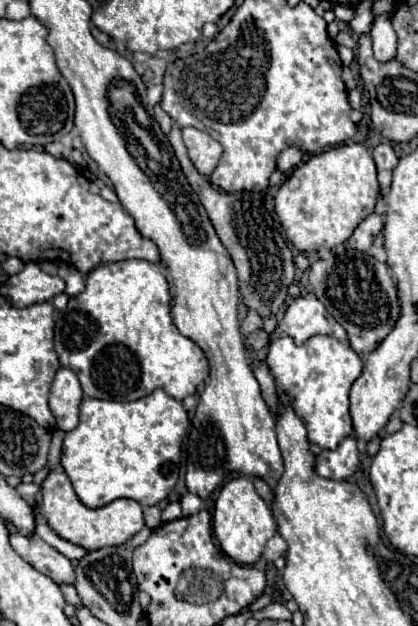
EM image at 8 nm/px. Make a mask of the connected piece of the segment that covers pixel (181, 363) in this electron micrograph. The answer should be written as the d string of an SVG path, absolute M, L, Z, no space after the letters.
M128 259L92 269L86 279L86 289L72 297L66 311L56 319L54 345L60 365L76 373L84 395L92 399L136 401L150 395L158 387L178 401L182 401L186 395L194 395L196 387L208 379L208 361L194 341L180 335L172 321L170 309L172 291L158 265Z

